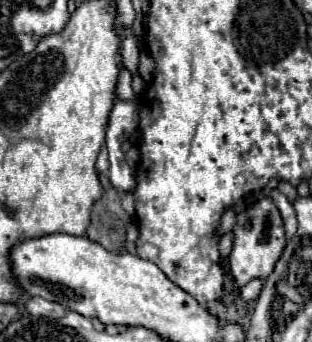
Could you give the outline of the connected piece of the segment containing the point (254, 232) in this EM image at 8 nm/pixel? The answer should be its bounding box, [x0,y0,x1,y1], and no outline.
[228,196,286,288]

